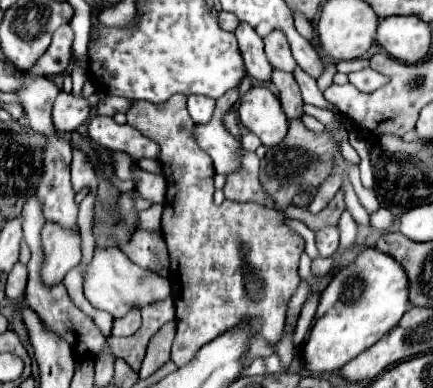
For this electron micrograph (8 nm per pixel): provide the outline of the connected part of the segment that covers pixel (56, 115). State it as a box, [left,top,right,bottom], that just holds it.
[52,92,90,132]

